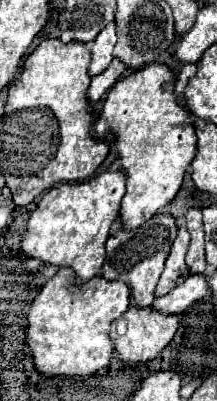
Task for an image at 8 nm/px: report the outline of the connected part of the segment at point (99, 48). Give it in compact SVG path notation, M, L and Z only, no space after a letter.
M110 22L98 36L96 40L90 42L92 48L92 62L90 62L90 76L100 74L102 70L106 70L112 62L112 52L114 52L114 44L116 44L116 24Z

